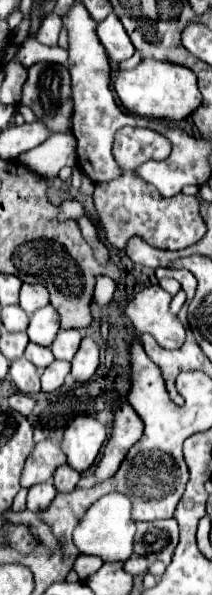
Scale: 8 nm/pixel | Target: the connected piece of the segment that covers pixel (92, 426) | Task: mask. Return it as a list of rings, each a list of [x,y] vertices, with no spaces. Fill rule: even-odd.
[[[76,416],[64,430],[62,450],[68,456],[68,464],[84,472],[96,460],[106,440],[106,426],[94,416]]]

